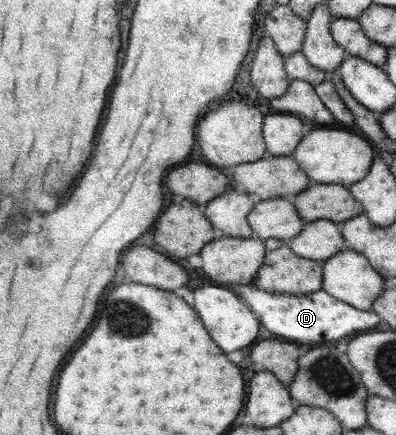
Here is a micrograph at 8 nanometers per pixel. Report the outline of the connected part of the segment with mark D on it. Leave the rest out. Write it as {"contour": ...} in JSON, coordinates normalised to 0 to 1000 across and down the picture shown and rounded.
{"contour":[[[641,651],[619,660],[614,655],[568,655],[568,660],[598,674],[674,761],[730,784],[755,784],[755,789],[851,784],[871,770],[947,752],[960,733],[939,710],[932,715],[896,710],[866,692],[833,683],[813,667],[770,678],[725,678],[725,674],[669,674]]]}

